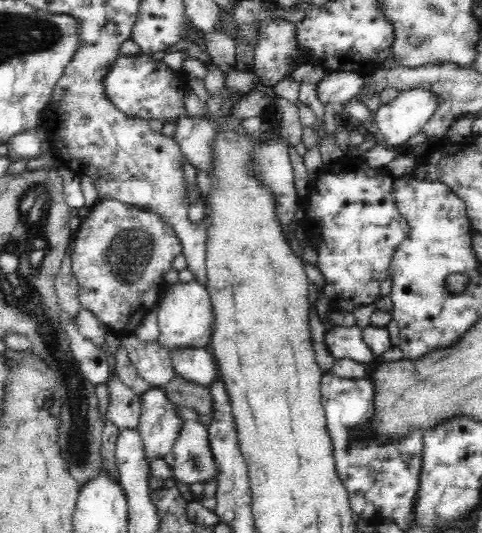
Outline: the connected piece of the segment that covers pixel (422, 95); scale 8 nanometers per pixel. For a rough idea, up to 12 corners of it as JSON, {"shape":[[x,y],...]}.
{"shape":[[427,89],[398,92],[376,122],[390,148],[422,132],[438,104]]}

